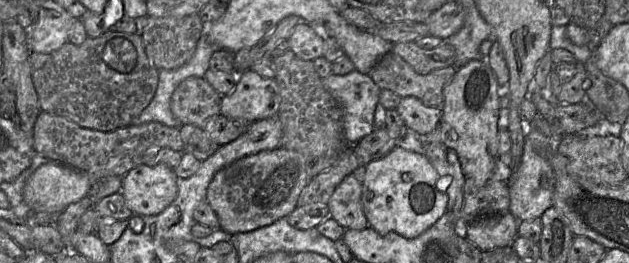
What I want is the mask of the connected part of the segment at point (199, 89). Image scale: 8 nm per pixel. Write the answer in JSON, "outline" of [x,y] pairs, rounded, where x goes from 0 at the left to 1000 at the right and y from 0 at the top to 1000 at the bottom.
{"outline":[[[299,293],[273,357],[270,411],[289,475],[308,475],[324,494],[329,460],[351,433],[353,365],[324,293]]]}

